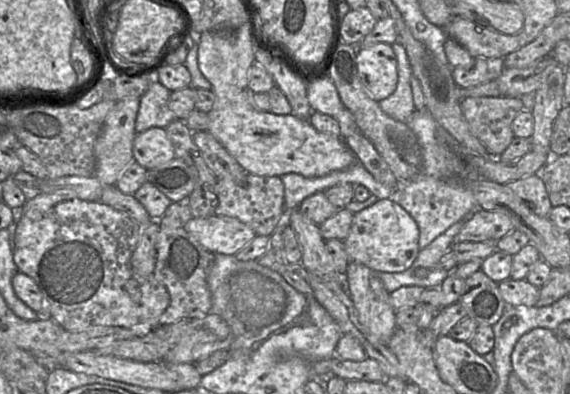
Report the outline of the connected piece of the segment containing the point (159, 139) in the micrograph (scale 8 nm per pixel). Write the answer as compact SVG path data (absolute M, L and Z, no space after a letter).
M153 127L136 134L133 141L134 161L146 170L157 168L175 158L175 150L165 128Z

